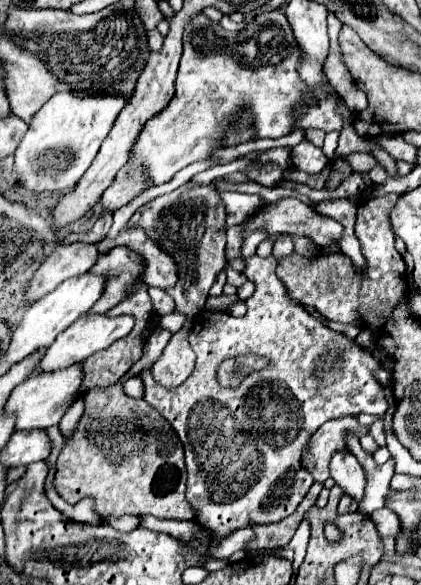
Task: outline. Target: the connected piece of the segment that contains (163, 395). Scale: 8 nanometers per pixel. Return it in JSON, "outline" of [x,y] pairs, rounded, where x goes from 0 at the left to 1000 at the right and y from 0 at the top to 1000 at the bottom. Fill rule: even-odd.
{"outline":[[[556,385],[537,395],[542,402],[542,419],[537,419],[537,443],[575,443],[584,450],[584,460],[580,460],[580,470],[603,480],[608,487],[608,497],[599,508],[584,511],[584,538],[580,542],[551,542],[532,532],[494,532],[485,528],[480,535],[470,535],[456,549],[456,562],[451,562],[451,573],[447,573],[447,586],[456,593],[456,600],[466,603],[466,627],[456,634],[456,641],[437,651],[437,658],[399,668],[390,665],[385,658],[375,658],[356,634],[347,638],[333,638],[333,648],[342,655],[342,685],[352,692],[361,692],[404,726],[409,733],[418,737],[418,744],[428,747],[432,761],[437,761],[437,774],[442,774],[442,798],[447,798],[447,822],[442,822],[442,853],[451,856],[451,863],[466,870],[466,887],[470,894],[508,918],[508,915],[537,915],[546,908],[561,908],[570,901],[589,901],[599,894],[651,894],[651,891],[670,891],[675,884],[684,884],[689,877],[698,877],[698,870],[713,863],[713,856],[722,853],[722,846],[732,843],[732,836],[741,832],[746,819],[732,805],[722,805],[722,798],[713,795],[713,774],[717,768],[732,761],[732,750],[741,747],[741,740],[774,720],[784,716],[803,716],[803,713],[822,713],[822,709],[855,709],[855,706],[874,706],[874,709],[907,709],[917,703],[917,682],[912,682],[910,660],[888,648],[884,634],[888,631],[905,629],[905,619],[884,603],[869,603],[865,597],[850,597],[841,593],[841,583],[836,579],[822,579],[812,569],[798,569],[789,562],[779,562],[770,552],[760,552],[755,545],[746,545],[741,538],[732,535],[717,535],[717,521],[708,521],[708,515],[694,515],[684,508],[684,497],[675,491],[675,484],[660,477],[656,470],[656,453],[660,446],[651,443],[651,436],[637,436],[637,439],[613,439],[613,436],[599,436],[599,439],[575,439],[575,415],[580,415],[580,405],[575,405],[575,388],[570,385]],[[589,603],[603,603],[603,607],[622,607],[622,610],[637,610],[641,614],[641,627],[637,631],[622,631],[613,638],[594,638],[589,648],[575,655],[575,662],[565,665],[542,665],[542,662],[523,662],[518,651],[513,651],[513,627],[523,624],[523,617],[532,617],[537,610],[565,610],[565,607],[589,607]]]}

